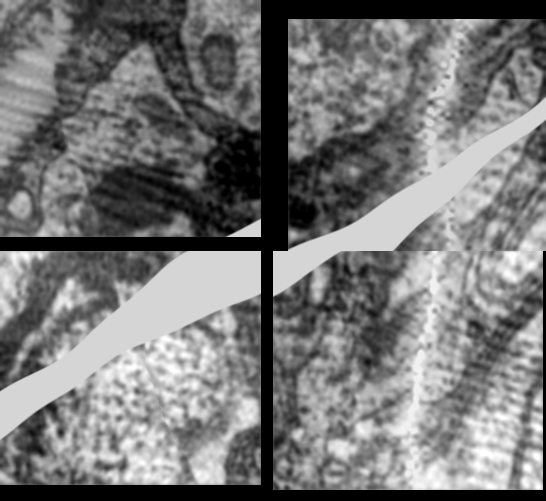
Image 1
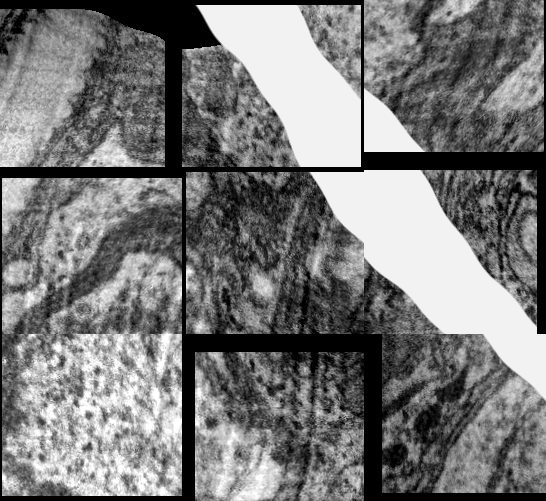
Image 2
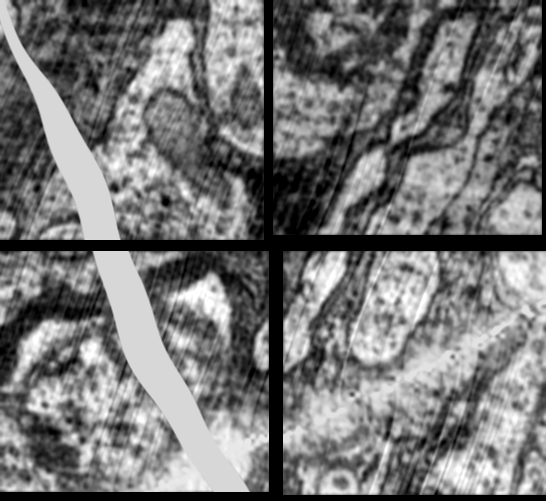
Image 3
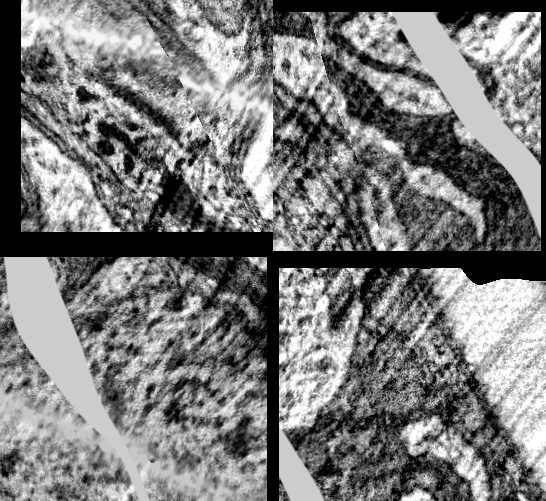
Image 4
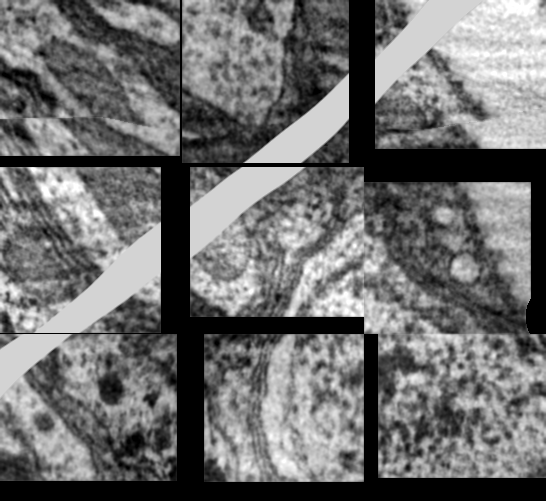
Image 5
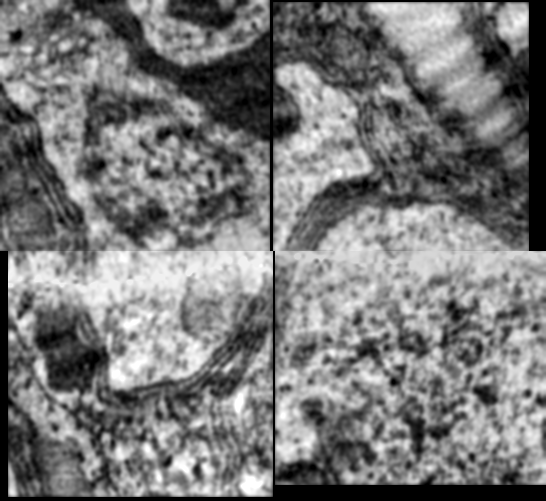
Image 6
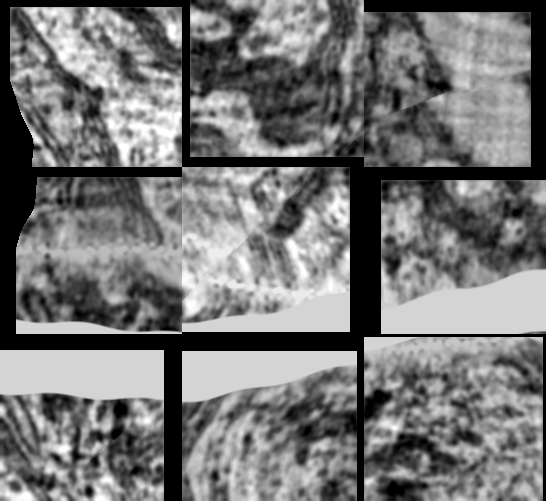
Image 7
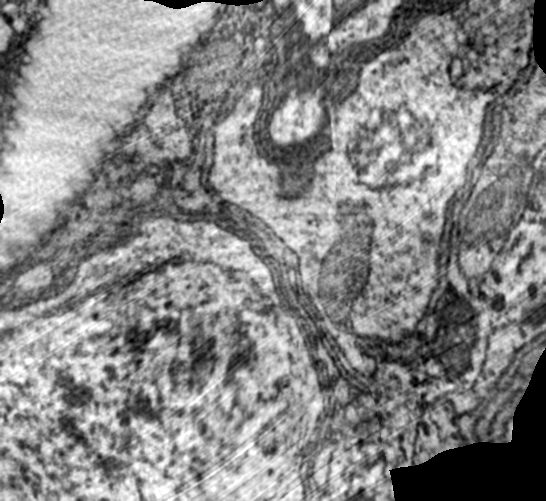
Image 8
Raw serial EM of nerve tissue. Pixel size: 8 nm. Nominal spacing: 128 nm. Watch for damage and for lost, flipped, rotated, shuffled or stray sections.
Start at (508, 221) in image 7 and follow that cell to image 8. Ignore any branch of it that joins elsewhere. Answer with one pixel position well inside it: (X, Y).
(35, 279)

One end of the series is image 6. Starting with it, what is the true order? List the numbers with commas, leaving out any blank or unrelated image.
6, 8, 7, 5, 4, 2, 1, 3

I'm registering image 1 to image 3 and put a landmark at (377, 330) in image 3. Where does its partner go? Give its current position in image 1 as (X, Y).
(378, 329)

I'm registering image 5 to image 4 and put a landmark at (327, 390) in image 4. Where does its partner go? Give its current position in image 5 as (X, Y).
(275, 96)

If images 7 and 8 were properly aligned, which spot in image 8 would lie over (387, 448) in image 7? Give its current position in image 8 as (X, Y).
(115, 461)

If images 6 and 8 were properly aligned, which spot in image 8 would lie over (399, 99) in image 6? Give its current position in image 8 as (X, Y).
(159, 121)

